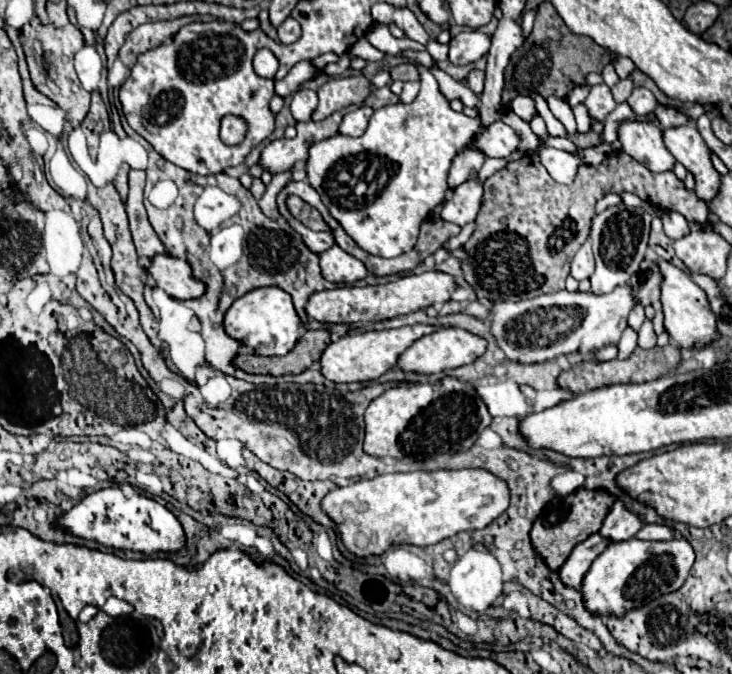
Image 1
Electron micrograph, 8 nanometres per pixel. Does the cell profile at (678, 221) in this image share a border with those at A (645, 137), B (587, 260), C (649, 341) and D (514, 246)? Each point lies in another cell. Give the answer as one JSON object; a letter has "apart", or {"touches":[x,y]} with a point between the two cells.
{"A":"apart","B":"apart","C":"apart","D":{"touches":[679,213]}}

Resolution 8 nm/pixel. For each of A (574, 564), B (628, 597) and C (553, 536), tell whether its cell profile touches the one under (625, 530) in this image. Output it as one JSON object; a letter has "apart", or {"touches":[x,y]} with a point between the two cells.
{"A":{"touches":[605,536]},"B":{"touches":[623,539]},"C":{"touches":[607,514]}}

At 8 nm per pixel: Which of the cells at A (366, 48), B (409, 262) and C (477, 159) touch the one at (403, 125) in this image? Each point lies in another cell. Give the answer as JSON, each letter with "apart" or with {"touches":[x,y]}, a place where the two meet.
{"A":"apart","B":{"touches":[380,255]},"C":{"touches":[457,154]}}

